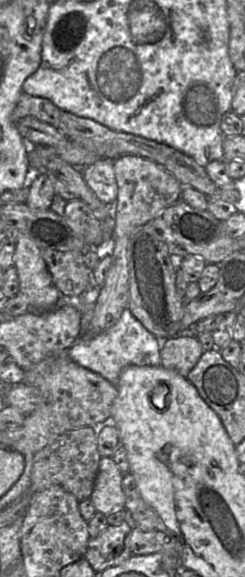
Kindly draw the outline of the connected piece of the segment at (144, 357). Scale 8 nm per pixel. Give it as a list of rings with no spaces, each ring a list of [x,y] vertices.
[[[127,307],[113,326],[96,335],[80,336],[66,354],[75,363],[116,385],[122,370],[127,366],[160,366],[162,341],[149,332]]]

